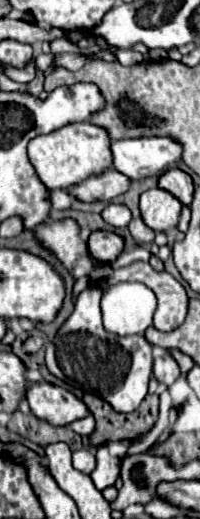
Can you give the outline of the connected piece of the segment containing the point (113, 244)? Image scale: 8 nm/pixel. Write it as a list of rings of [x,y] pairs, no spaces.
[[[93,231],[87,239],[87,247],[95,261],[113,261],[123,251],[123,239],[115,233]]]

